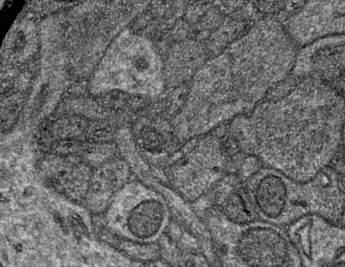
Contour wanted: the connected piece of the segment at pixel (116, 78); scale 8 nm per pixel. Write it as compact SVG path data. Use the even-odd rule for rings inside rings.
M131 26L125 27L112 40L89 78L88 95L93 98L112 91L126 93L129 97L140 96L151 103L162 99L168 91L164 79L163 57L150 36L136 33Z

